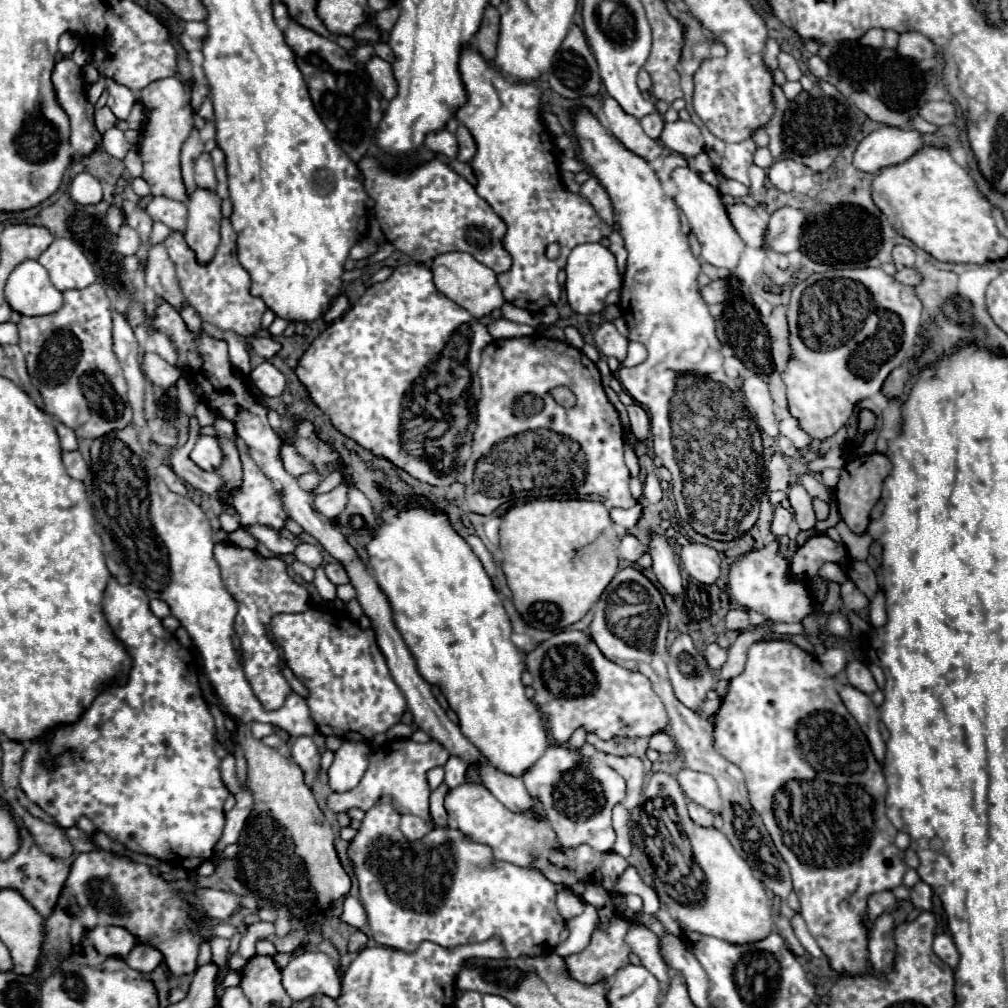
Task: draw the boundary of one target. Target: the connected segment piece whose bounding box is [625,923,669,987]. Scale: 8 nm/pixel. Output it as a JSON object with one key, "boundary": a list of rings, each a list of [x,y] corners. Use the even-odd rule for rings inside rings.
{"boundary":[[[633,923],[629,933],[625,935],[625,943],[631,947],[635,955],[639,955],[641,965],[647,967],[663,987],[667,987],[669,975],[667,975],[667,965],[659,953],[659,937],[649,927]]]}

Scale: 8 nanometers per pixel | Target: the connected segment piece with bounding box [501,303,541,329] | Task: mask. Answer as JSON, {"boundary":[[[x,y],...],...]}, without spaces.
{"boundary":[[[505,303],[505,305],[501,307],[501,313],[503,313],[503,317],[509,319],[509,321],[517,321],[517,323],[523,323],[523,325],[531,325],[531,327],[535,327],[535,329],[539,329],[539,325],[541,325],[539,317],[535,317],[535,315],[527,313],[527,311],[511,305],[511,303]]]}

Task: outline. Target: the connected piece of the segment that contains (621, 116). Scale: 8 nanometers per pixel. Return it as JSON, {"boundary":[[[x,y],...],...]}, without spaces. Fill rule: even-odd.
{"boundary":[[[605,95],[603,103],[601,103],[601,109],[603,109],[605,119],[607,119],[607,129],[629,151],[633,151],[635,155],[643,157],[645,161],[651,161],[651,159],[661,155],[663,149],[659,145],[659,141],[647,137],[645,131],[641,129],[639,119],[629,117],[629,113],[625,113],[621,109],[621,105],[617,105],[617,101],[613,101],[613,97]]]}

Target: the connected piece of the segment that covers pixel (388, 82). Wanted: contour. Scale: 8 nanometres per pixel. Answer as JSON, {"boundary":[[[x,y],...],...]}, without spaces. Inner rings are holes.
{"boundary":[[[373,55],[367,61],[367,73],[369,73],[373,85],[377,85],[379,93],[385,99],[393,99],[397,95],[397,85],[395,85],[395,79],[393,79],[391,63],[387,63],[385,59],[381,59],[379,55]]]}

